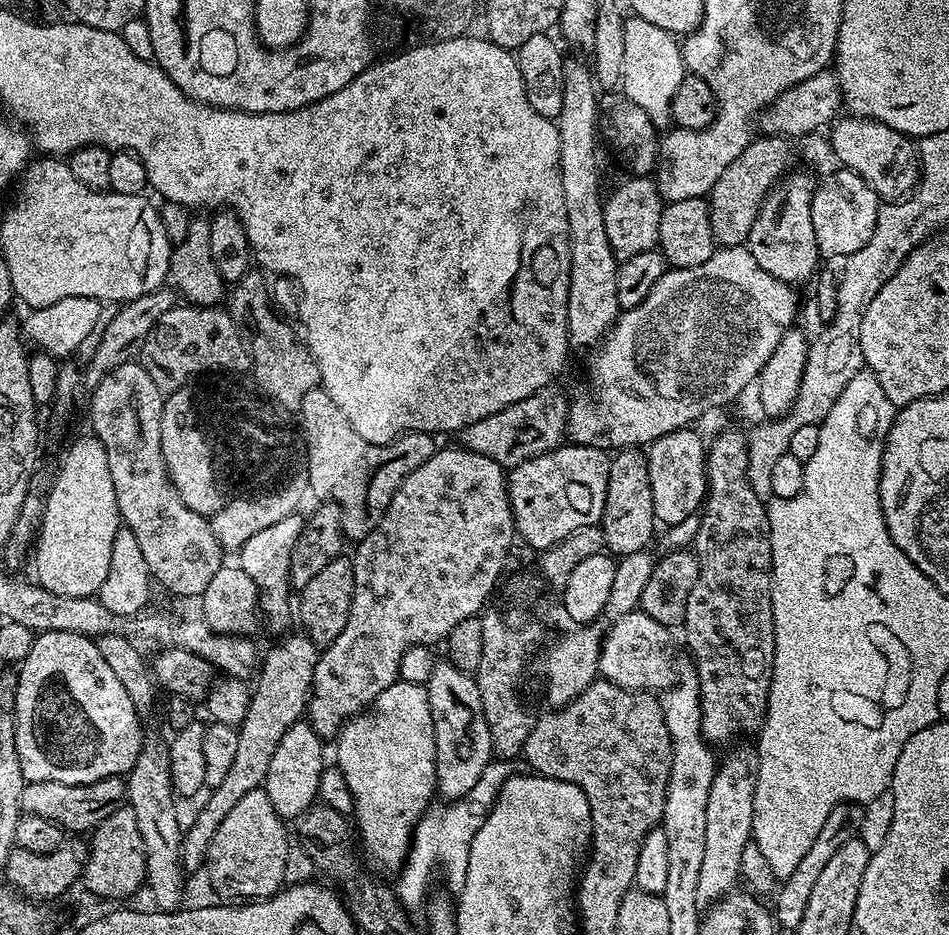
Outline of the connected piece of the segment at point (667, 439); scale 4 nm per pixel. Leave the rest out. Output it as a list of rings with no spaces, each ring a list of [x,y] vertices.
[[[691,427],[679,428],[647,445],[650,494],[654,498],[654,514],[661,525],[681,524],[701,511],[708,495],[706,440]]]

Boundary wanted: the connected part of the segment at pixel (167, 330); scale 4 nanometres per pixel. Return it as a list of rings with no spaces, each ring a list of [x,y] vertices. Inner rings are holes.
[[[187,302],[166,310],[166,314],[158,318],[154,330],[150,330],[140,346],[138,360],[143,364],[146,374],[154,378],[154,386],[158,386],[165,394],[177,392],[183,384],[201,374],[247,373],[250,368],[247,343],[236,323],[232,321],[232,315],[220,306],[193,306]]]

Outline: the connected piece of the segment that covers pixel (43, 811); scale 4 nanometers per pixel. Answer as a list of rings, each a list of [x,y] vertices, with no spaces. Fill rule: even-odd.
[[[111,776],[89,784],[67,784],[66,782],[25,783],[20,799],[20,807],[29,816],[50,818],[50,822],[63,826],[65,833],[88,834],[91,833],[93,828],[97,828],[116,808],[121,807],[125,800],[125,781],[119,776]]]

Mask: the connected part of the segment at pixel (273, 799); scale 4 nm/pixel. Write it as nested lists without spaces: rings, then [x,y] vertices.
[[[297,722],[290,726],[290,730],[286,730],[282,742],[278,742],[278,750],[274,750],[274,759],[270,762],[270,770],[266,770],[262,787],[274,810],[285,822],[295,821],[317,803],[320,779],[326,767],[324,748],[320,744],[323,744],[322,738],[313,730],[311,724]]]

